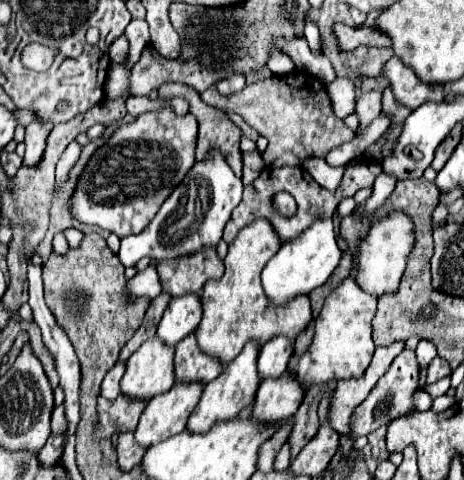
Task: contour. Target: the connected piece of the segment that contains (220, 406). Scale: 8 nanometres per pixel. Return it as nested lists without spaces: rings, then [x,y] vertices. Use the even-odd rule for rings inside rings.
[[[247,342],[245,348],[241,350],[241,354],[233,362],[225,364],[221,376],[217,376],[213,382],[205,384],[203,396],[189,416],[189,422],[187,422],[189,432],[197,432],[197,434],[207,432],[215,420],[235,418],[245,406],[249,406],[255,400],[255,394],[257,394],[257,388],[261,382],[259,372],[257,372],[257,352],[259,352],[259,344]]]

